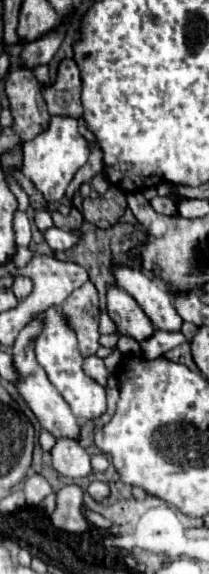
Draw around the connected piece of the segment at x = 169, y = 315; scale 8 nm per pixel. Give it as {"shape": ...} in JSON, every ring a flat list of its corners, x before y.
{"shape":[[114,266,114,276,118,280,118,286,134,296,134,300,152,320,156,330,180,332,184,320,180,318,180,314,176,314,176,308,172,306,172,296,162,284,136,268]]}

